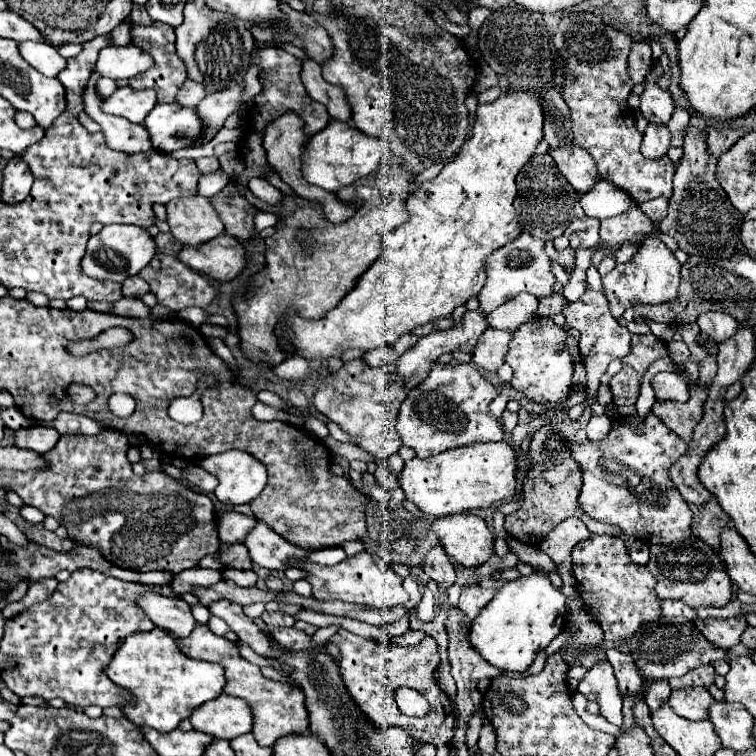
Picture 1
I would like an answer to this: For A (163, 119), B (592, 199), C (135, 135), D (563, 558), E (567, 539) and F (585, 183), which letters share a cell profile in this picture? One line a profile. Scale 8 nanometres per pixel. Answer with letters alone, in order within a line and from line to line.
A
B
C
D E
F

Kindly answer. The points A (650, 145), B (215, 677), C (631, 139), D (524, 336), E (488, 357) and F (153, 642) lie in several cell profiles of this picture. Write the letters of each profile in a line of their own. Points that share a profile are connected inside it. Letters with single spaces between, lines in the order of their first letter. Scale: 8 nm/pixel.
A
B F
C
D
E

